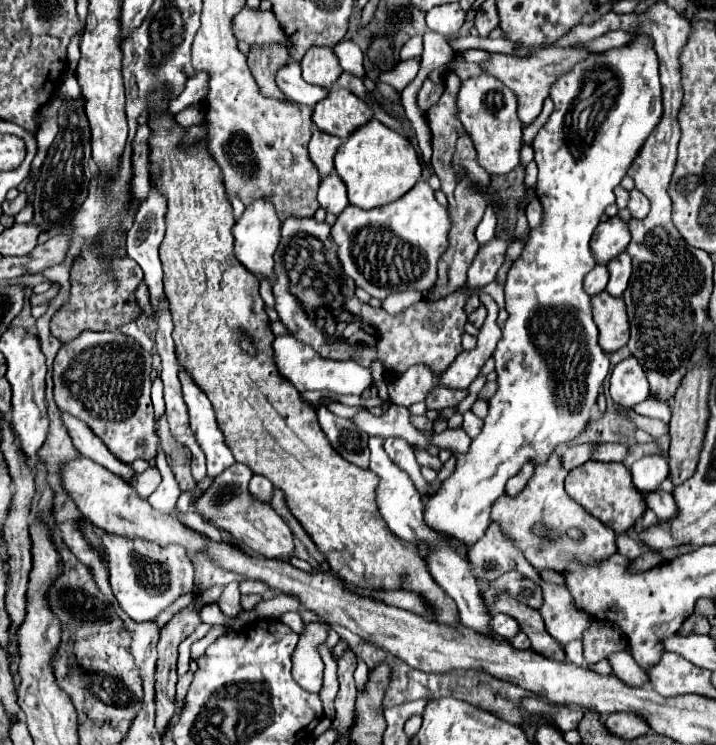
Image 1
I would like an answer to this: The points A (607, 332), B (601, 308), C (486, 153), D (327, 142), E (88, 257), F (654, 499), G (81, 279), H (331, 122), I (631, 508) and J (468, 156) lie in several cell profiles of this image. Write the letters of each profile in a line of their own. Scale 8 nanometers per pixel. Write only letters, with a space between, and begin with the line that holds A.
A B
C
D
E G
F
H
I
J

